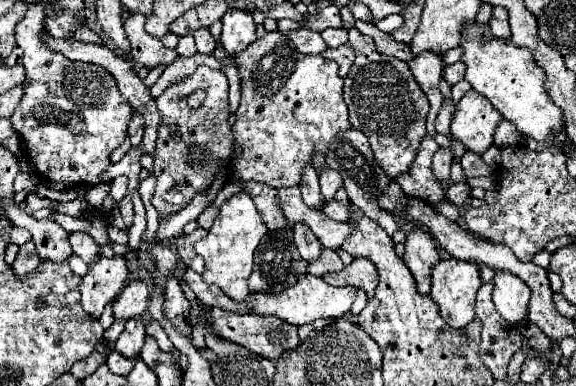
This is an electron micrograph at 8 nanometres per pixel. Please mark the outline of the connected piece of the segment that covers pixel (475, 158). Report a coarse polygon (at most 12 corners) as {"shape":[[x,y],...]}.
{"shape":[[467,150],[461,156],[465,178],[491,176],[493,168],[481,154]]}

